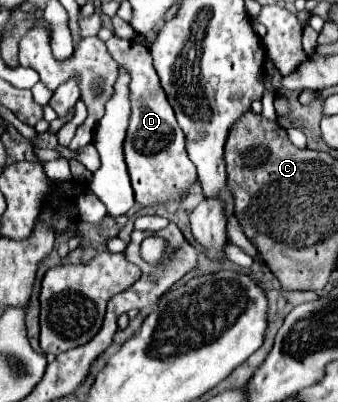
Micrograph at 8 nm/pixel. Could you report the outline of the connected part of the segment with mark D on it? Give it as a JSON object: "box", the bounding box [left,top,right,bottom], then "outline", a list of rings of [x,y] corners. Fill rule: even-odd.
{"box":[107,36,197,206],"outline":[[[117,36],[107,42],[109,54],[129,72],[129,100],[131,100],[131,118],[127,136],[123,142],[125,164],[129,170],[131,186],[135,192],[135,200],[141,206],[155,206],[161,202],[181,202],[187,196],[189,188],[197,182],[197,168],[187,156],[185,134],[181,132],[175,112],[169,106],[165,90],[161,88],[161,80],[157,70],[153,68],[153,58],[147,46],[137,40],[121,40]]]}

